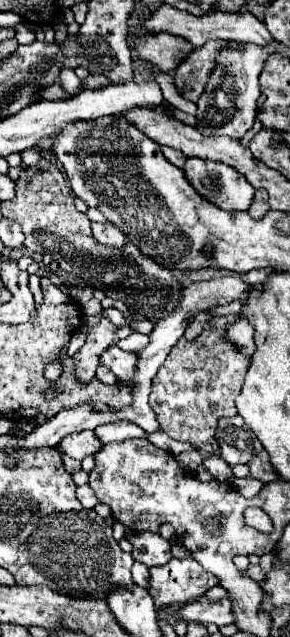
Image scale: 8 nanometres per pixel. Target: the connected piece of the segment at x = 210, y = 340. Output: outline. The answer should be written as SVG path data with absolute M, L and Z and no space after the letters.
M234 315L212 317L204 325L200 337L194 341L180 339L152 379L150 407L156 413L162 431L176 441L192 443L202 455L218 451L218 443L214 439L216 421L220 417L236 415L234 399L242 391L248 369L246 359L242 359L234 347L226 347L226 343L222 343L222 327L226 327L230 319L234 319Z

